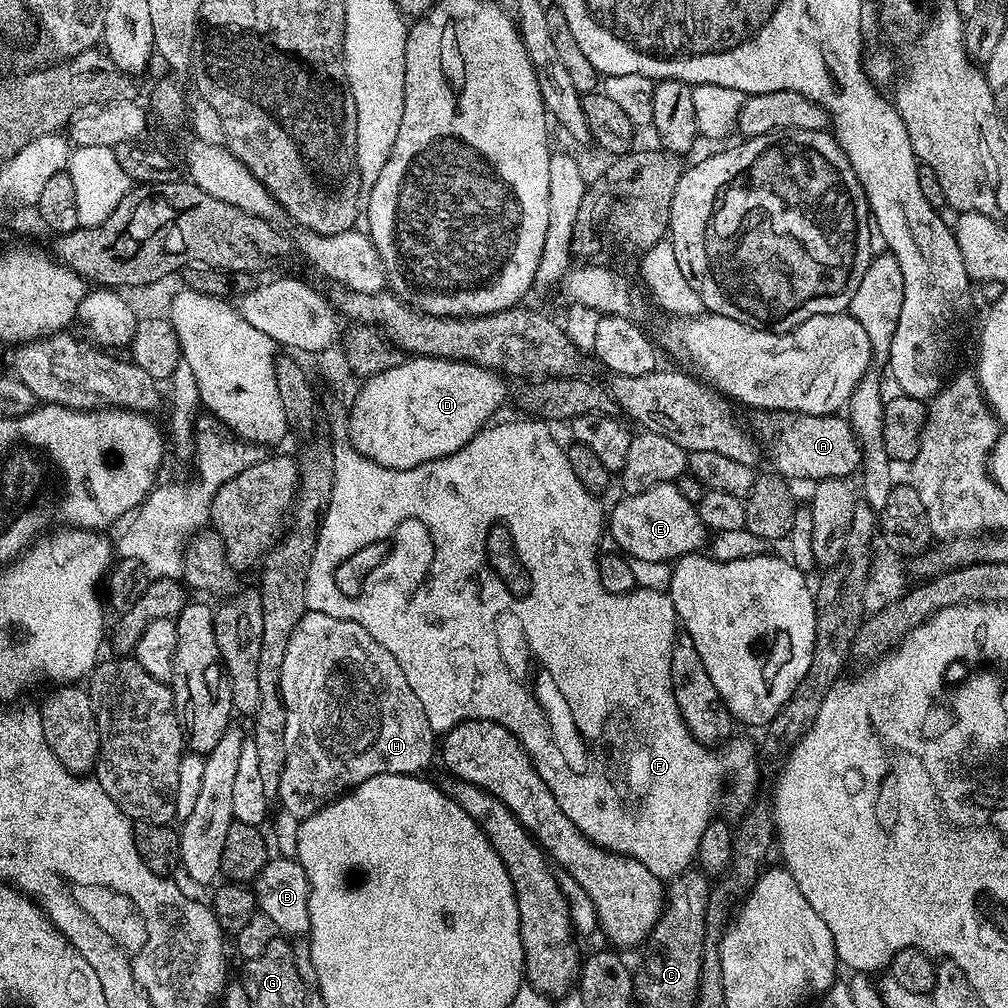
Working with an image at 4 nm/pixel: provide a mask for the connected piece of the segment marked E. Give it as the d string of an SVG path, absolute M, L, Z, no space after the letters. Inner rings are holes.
M675 483L655 484L633 496L625 495L613 506L606 520L612 540L621 553L642 562L675 562L691 552L700 552L709 543L710 532L705 528L697 505L679 492Z

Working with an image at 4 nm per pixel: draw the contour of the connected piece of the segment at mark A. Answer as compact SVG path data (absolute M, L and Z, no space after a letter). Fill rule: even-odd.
M756 410L751 413L750 432L758 441L761 449L772 459L779 475L789 481L829 480L830 478L848 478L859 473L862 468L860 443L851 424L843 415L811 416L801 412L766 412Z

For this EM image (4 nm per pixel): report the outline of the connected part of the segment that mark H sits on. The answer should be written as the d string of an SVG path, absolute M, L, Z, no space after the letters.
M314 610L305 612L302 622L294 626L294 634L290 634L290 646L286 646L286 658L284 659L285 677L296 676L296 688L287 689L286 703L288 706L288 726L290 729L290 744L294 749L294 768L296 764L296 780L300 788L308 796L300 796L297 800L288 800L282 804L283 811L301 818L309 816L311 812L321 807L322 802L331 801L333 798L352 791L362 782L366 782L375 776L381 776L387 772L396 772L399 776L411 776L423 773L423 768L431 762L432 756L438 752L438 736L430 730L430 721L426 718L426 710L422 710L422 702L418 702L418 694L410 690L410 682L406 682L406 674L402 674L402 666L394 658L386 646L378 646L358 622L350 622L342 618L330 618L330 614L318 614Z

